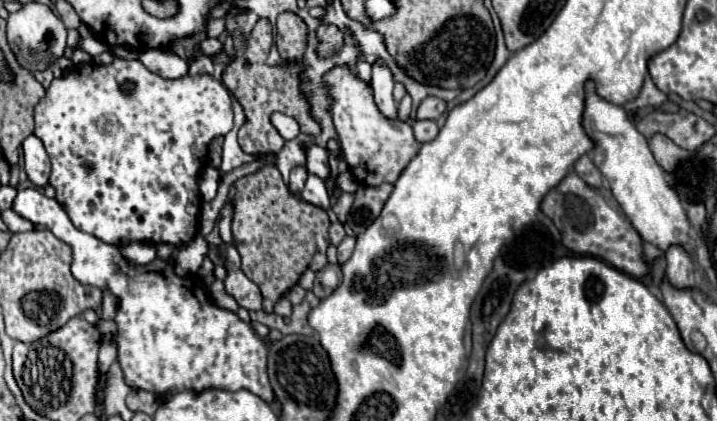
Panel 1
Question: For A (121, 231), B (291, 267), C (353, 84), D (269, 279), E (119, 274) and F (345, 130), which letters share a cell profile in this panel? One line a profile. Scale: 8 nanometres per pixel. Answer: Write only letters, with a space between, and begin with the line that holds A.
A
B D
C F
E

